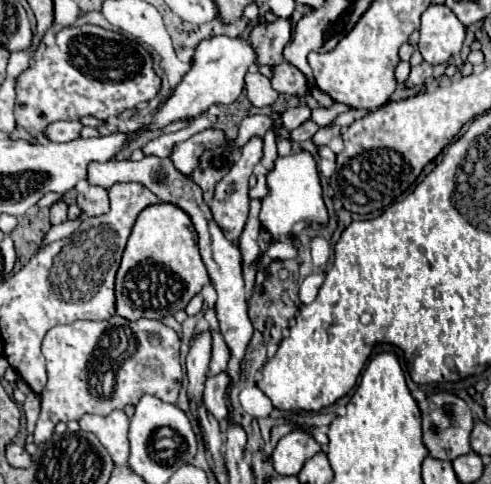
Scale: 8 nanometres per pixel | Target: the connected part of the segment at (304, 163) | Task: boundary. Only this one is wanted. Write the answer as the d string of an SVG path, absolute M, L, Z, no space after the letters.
M296 150L288 156L278 156L274 168L266 174L266 186L268 186L268 196L262 198L260 226L270 232L272 240L278 240L282 236L294 240L296 222L308 222L308 224L328 222L328 210L322 198L318 164L308 150Z

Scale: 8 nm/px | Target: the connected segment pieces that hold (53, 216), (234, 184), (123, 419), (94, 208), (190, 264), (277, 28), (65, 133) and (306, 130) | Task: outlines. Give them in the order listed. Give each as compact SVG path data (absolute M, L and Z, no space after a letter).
M56 202L56 204L50 208L50 224L56 226L56 224L66 222L66 210L68 210L68 206L66 206L64 202Z
M260 136L250 138L248 144L240 152L240 160L234 162L230 172L216 184L216 192L214 192L210 210L214 214L216 224L222 228L222 232L228 240L236 240L244 230L244 220L248 216L248 202L250 202L250 198L248 198L248 178L252 176L254 166L262 160L262 144L264 144L264 140Z
M112 410L108 416L86 414L80 418L80 426L86 432L94 432L104 448L110 452L116 466L124 466L130 454L128 446L128 416L122 410Z
M90 186L88 192L78 194L76 204L80 206L82 214L86 214L86 216L100 216L110 210L108 192L102 186Z
M156 204L154 208L144 208L132 228L132 234L128 238L126 250L122 254L122 262L116 274L116 314L126 320L140 320L140 318L152 318L162 320L164 316L172 316L178 310L182 310L200 290L202 286L210 284L210 276L206 276L206 266L202 264L194 226L190 224L190 218L180 208L174 208L174 204Z
M274 20L274 22L260 22L254 26L250 34L250 44L256 52L256 64L282 64L284 56L282 50L290 42L290 20Z
M58 120L46 126L46 138L52 142L66 142L74 140L74 136L80 136L80 122L68 122L68 120Z
M308 120L297 129L292 130L291 140L301 144L304 141L311 139L311 137L313 137L314 134L318 131L318 128L319 127L316 123Z

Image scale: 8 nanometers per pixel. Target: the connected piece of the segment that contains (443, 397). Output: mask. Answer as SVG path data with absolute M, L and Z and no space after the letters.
M436 392L436 394L428 396L424 402L420 402L418 406L422 412L424 444L430 452L430 456L440 458L440 460L454 460L472 450L470 448L470 432L474 426L474 416L462 398L458 398L452 392Z

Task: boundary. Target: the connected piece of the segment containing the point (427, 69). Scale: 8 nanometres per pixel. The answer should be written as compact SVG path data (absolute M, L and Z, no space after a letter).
M422 62L422 64L414 66L414 68L410 70L410 76L406 78L406 82L404 82L402 86L406 86L406 88L422 86L422 84L426 82L426 78L432 74L432 70L434 70L434 66L432 66L432 64L428 64L428 62Z

